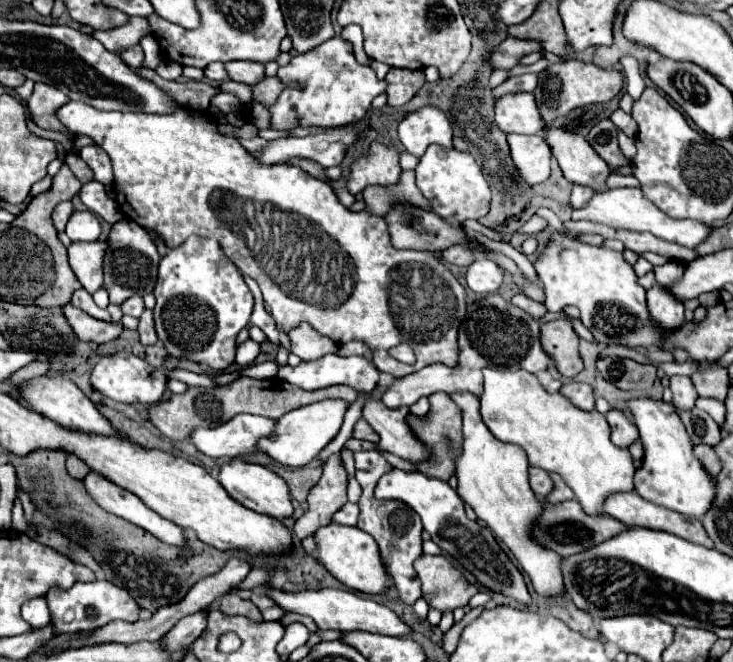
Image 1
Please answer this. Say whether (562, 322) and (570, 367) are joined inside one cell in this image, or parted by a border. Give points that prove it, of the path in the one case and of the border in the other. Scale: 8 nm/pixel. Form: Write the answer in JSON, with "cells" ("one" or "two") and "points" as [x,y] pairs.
{"cells":"one","points":[[565,345]]}

